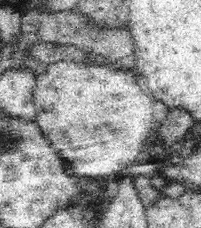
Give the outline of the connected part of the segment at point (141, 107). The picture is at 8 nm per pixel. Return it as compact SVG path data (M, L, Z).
M73 61L50 63L46 72L36 79L33 100L38 113L35 124L39 125L49 147L53 147L57 155L65 159L67 167L75 173L72 175L75 179L85 177L102 182L119 177L121 169L135 164L139 159L141 143L153 127L153 101L143 93L137 77L124 69L109 69Z

